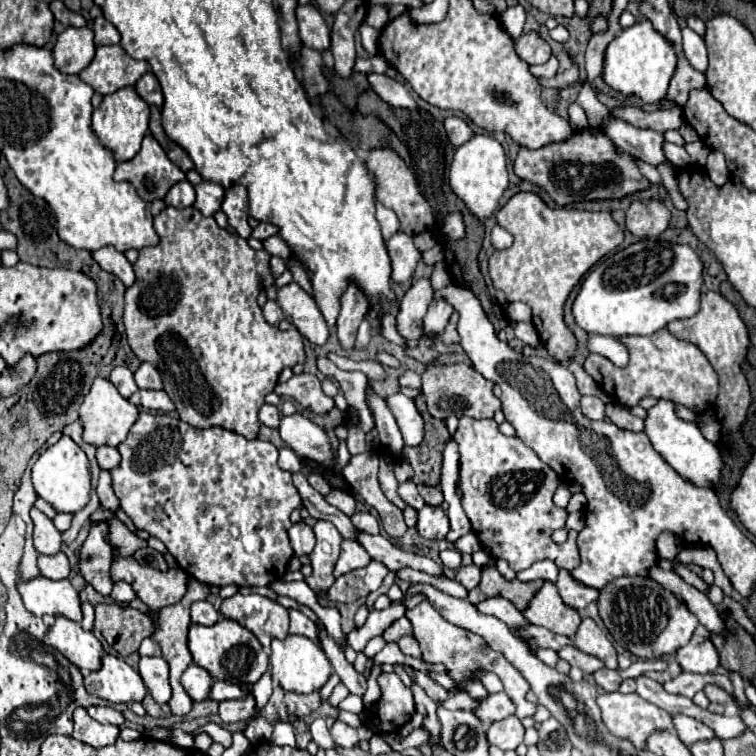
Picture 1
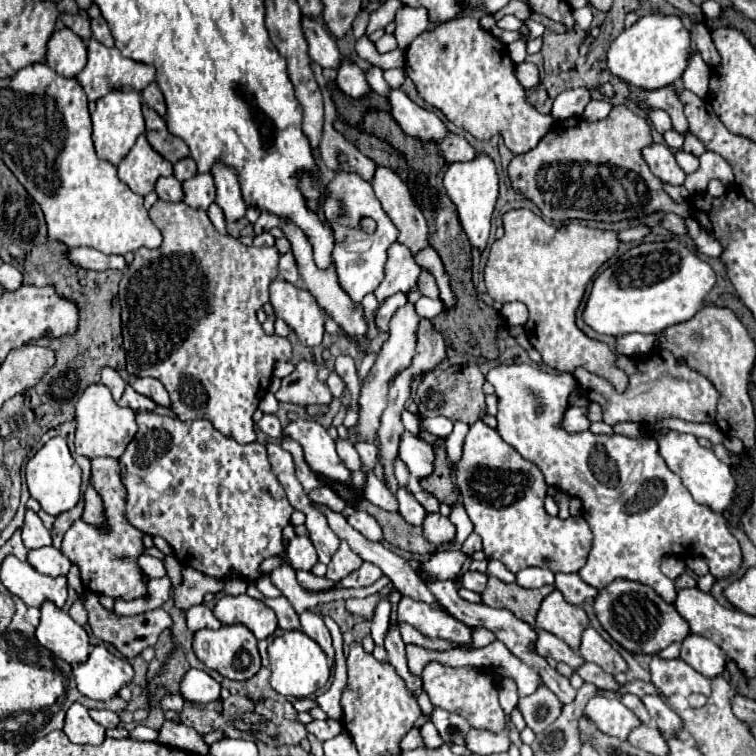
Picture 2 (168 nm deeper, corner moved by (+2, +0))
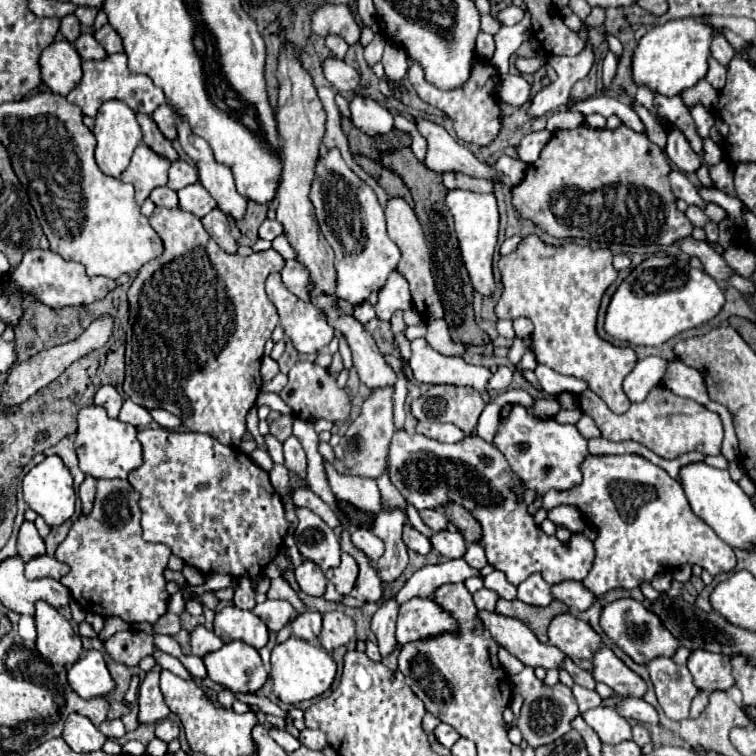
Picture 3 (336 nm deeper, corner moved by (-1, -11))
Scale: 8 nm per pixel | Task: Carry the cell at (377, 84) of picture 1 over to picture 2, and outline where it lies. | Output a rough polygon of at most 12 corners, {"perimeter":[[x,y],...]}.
{"perimeter":[[391,90],[391,116],[407,136],[441,142],[449,130],[435,112]]}

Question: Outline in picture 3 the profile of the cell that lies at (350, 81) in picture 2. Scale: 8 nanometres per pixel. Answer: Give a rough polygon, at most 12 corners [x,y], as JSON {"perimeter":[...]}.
{"perimeter":[[368,95],[350,99],[352,123],[368,135],[394,127],[392,113]]}

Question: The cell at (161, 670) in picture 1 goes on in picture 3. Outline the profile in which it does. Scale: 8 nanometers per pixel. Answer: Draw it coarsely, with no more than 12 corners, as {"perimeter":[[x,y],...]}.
{"perimeter":[[172,719],[156,723],[156,737],[170,743],[180,733]]}

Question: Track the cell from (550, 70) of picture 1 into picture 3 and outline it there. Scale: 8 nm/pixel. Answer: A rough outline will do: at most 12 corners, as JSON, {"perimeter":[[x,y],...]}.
{"perimeter":[[502,75],[496,97],[524,105],[532,85],[522,75]]}

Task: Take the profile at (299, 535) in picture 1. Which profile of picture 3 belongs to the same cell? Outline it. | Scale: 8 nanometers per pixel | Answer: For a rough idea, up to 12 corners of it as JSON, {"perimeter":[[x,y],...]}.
{"perimeter":[[312,561],[294,569],[300,589],[308,595],[324,595],[326,577]]}

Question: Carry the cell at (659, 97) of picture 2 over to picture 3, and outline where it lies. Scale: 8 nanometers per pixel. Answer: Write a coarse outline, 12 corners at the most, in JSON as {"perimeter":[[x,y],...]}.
{"perimeter":[[676,127],[668,133],[666,155],[684,173],[696,171],[700,155]]}

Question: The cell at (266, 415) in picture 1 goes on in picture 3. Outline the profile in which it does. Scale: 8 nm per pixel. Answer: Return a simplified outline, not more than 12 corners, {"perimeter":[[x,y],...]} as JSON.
{"perimeter":[[264,435],[274,463],[284,463],[282,443],[274,435]]}

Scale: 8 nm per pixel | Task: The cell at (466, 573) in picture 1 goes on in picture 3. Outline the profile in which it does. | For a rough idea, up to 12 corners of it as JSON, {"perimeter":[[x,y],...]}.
{"perimeter":[[490,589],[474,593],[478,609],[494,611],[496,595]]}

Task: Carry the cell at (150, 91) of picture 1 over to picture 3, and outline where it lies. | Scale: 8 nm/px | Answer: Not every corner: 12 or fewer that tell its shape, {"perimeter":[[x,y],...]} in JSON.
{"perimeter":[[168,103],[152,119],[170,141],[176,139],[176,117]]}

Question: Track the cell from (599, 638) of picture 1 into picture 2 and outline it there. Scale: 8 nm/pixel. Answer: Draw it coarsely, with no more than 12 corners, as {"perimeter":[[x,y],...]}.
{"perimeter":[[591,626],[579,652],[607,674],[629,672],[621,654]]}

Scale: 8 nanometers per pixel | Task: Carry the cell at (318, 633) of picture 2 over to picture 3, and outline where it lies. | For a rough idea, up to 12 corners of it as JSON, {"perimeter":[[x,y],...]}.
{"perimeter":[[306,611],[292,623],[294,637],[318,639],[322,615]]}

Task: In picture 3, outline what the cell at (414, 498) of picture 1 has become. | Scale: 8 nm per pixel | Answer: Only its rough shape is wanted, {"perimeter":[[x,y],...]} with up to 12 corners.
{"perimeter":[[410,523],[404,525],[404,543],[420,555],[432,551],[430,539]]}

